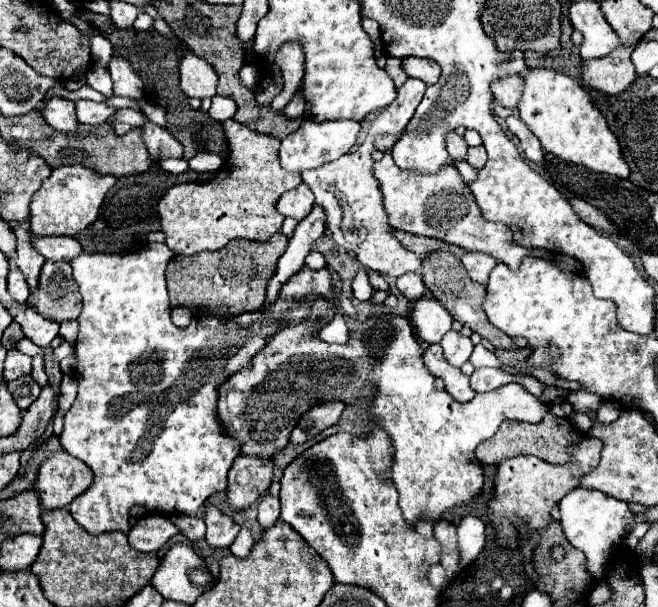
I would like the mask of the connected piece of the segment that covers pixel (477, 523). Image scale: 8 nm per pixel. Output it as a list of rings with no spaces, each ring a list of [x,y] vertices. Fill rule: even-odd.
[[[464,515],[458,525],[458,543],[460,543],[460,567],[470,565],[484,549],[486,529],[482,519],[474,515]]]

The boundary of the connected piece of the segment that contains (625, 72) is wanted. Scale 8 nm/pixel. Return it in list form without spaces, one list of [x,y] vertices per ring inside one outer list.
[[[622,47],[602,59],[590,59],[584,63],[584,85],[608,95],[620,95],[636,81],[636,69],[630,61],[632,47]]]

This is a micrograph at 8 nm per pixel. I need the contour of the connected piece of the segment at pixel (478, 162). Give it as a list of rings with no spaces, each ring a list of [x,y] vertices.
[[[470,147],[468,149],[468,155],[466,155],[466,161],[474,167],[474,169],[482,169],[484,163],[486,163],[486,151],[484,147]]]

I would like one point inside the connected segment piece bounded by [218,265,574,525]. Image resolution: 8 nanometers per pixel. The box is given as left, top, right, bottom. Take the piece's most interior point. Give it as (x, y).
(435, 469)

